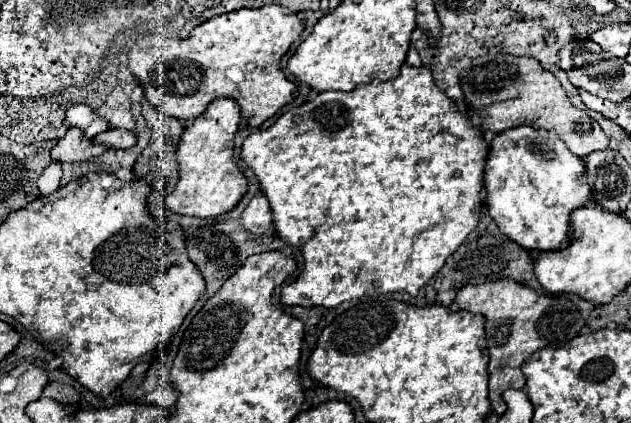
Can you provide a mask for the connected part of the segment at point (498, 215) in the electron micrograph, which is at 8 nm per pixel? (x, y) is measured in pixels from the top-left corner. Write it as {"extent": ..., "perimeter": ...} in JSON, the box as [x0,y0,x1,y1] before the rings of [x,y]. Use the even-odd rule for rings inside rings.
{"extent":[485,126,591,250],"perimeter":[[[517,126],[497,134],[485,172],[489,214],[503,234],[527,250],[563,250],[571,242],[571,212],[591,200],[587,168],[551,130]]]}

